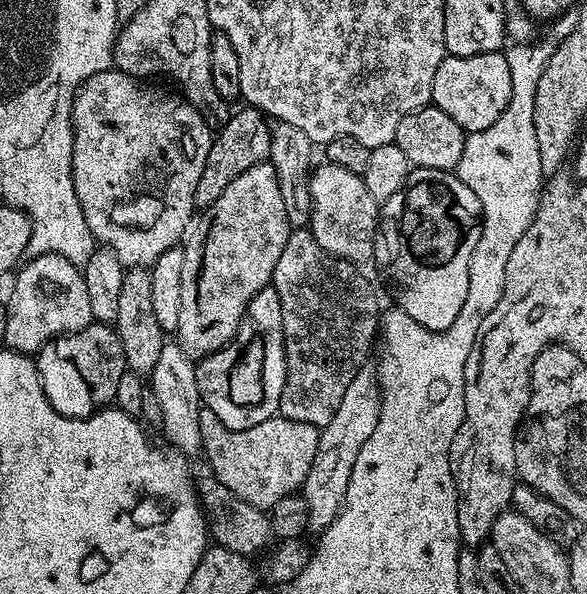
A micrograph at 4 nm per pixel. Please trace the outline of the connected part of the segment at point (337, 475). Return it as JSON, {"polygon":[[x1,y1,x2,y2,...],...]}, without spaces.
{"polygon":[[365,366,354,374,354,382,346,386,346,394,334,410,334,418,320,429,318,451,314,453,314,462,310,462,310,474,306,474,302,495,306,498,310,518,308,532,324,533,334,522,346,498,346,486,350,486,350,474,354,471,354,462,358,459,358,450,374,434,380,417,380,384,376,381,375,367]]}

